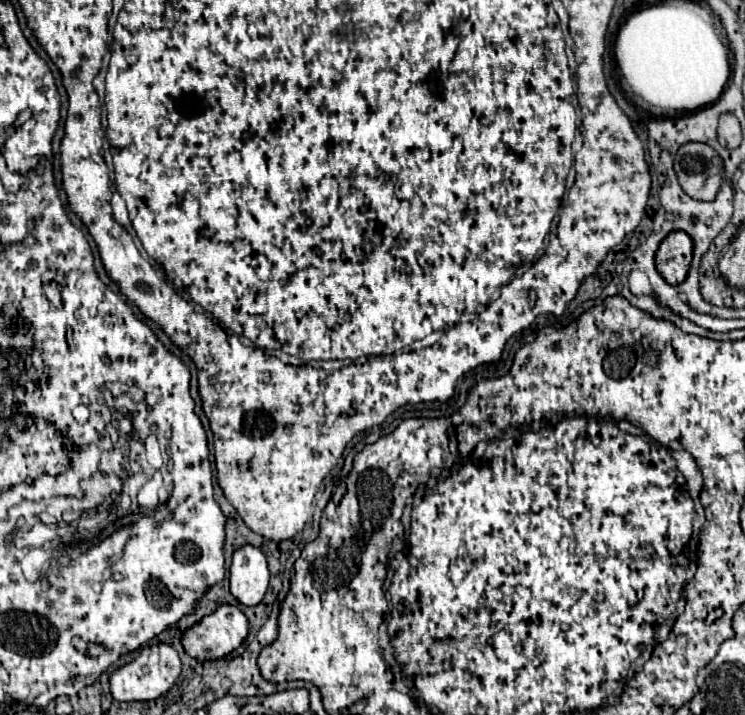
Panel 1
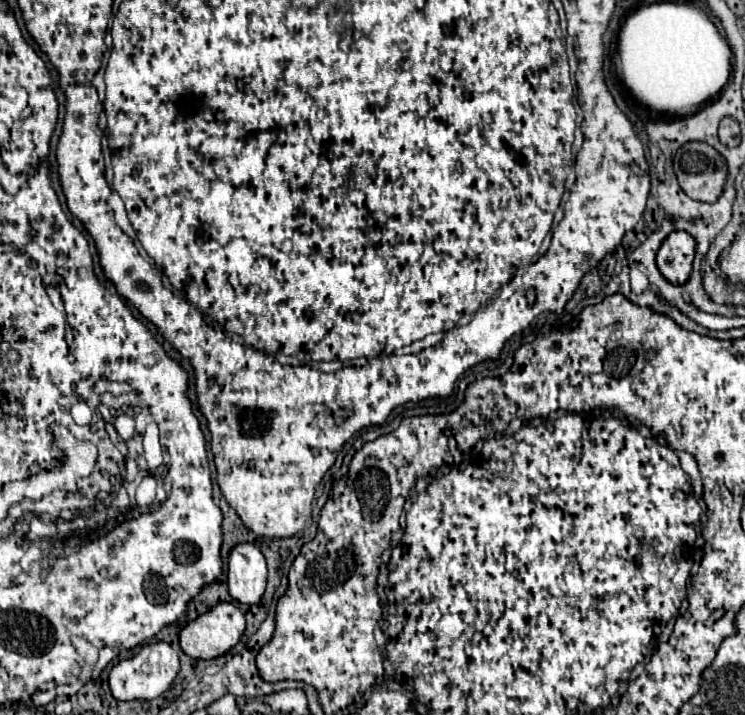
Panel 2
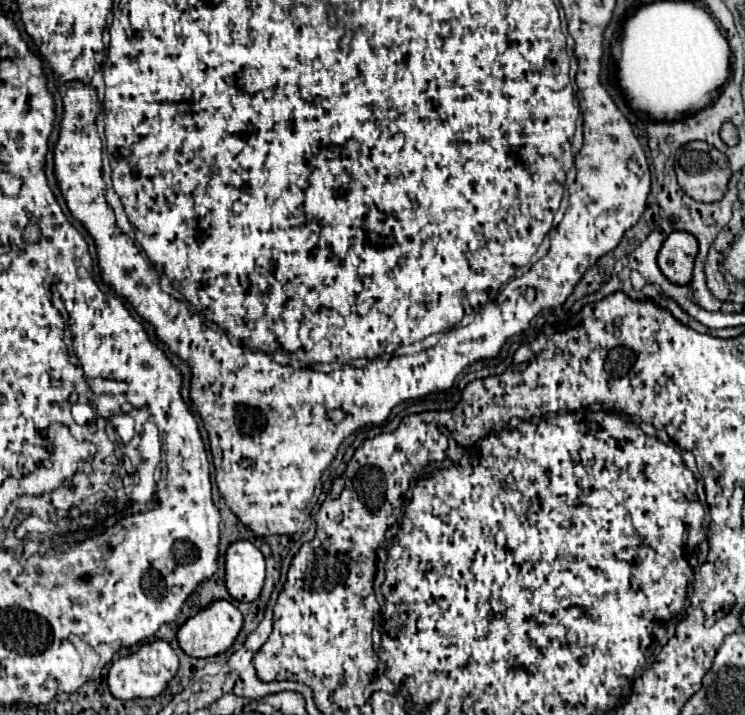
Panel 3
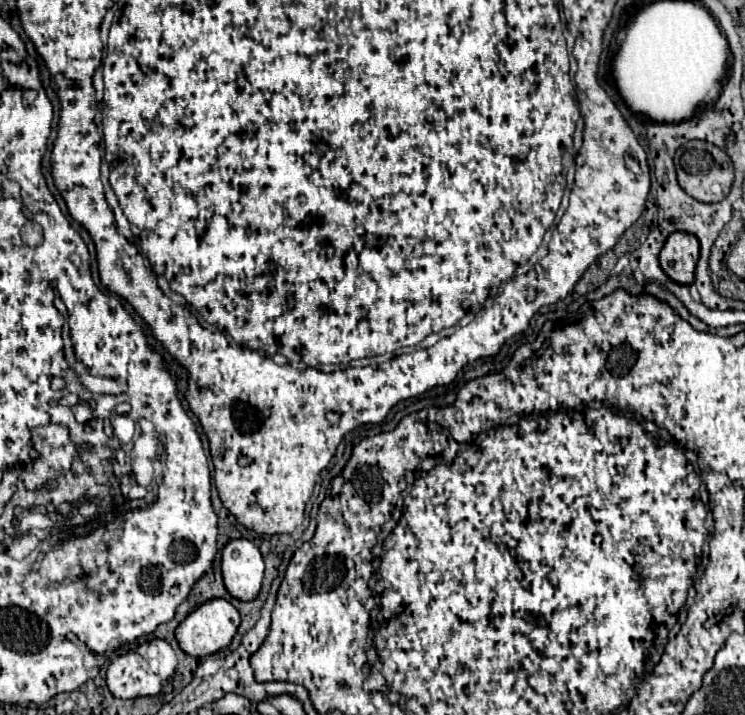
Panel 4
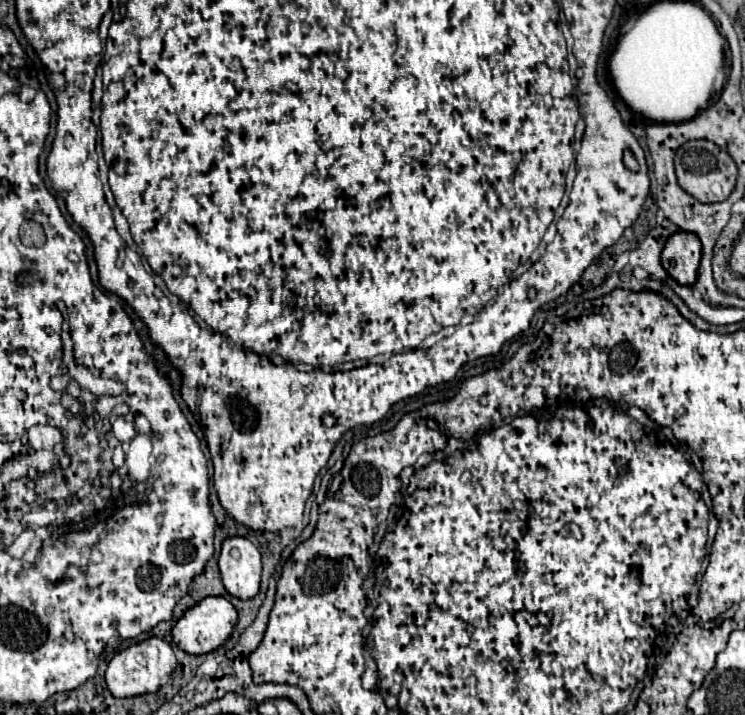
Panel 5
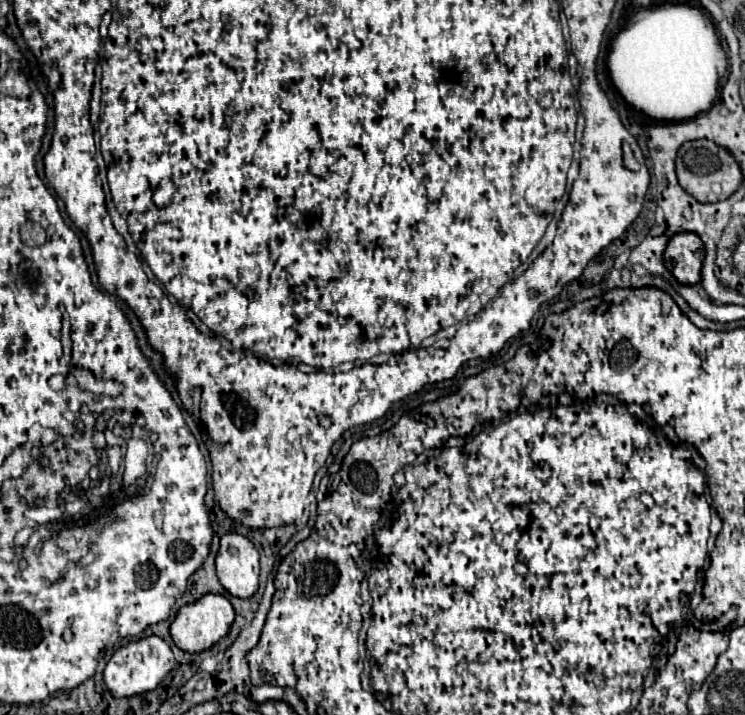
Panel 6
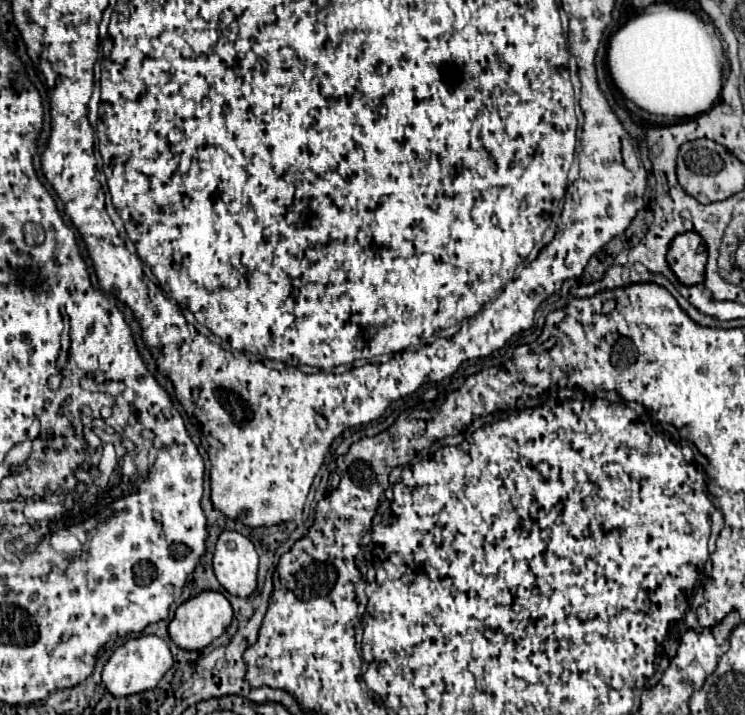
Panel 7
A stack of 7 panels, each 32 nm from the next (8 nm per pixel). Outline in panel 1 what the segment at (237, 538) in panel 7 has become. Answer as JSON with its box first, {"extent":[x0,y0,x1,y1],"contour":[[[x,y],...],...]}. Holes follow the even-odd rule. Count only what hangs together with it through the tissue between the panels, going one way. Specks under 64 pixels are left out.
{"extent":[228,544,270,606],"contour":[[[250,544],[240,546],[238,550],[246,550],[246,552],[238,558],[236,558],[236,550],[232,554],[230,576],[228,576],[230,594],[244,606],[256,606],[262,602],[268,590],[270,572],[268,572],[266,556]]]}

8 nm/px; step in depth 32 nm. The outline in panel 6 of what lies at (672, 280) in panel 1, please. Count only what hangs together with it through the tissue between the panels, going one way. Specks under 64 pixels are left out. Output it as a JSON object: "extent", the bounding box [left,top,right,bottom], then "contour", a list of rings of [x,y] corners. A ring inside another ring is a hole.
{"extent":[664,232,704,284],"contour":[[[694,232],[676,234],[668,242],[664,262],[680,284],[698,284],[704,262],[704,248],[700,236]]]}

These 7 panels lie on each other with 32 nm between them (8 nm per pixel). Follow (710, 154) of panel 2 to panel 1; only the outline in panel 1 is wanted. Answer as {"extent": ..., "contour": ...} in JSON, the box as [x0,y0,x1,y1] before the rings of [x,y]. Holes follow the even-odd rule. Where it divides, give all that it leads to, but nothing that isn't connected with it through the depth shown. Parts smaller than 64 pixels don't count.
{"extent":[674,142,724,202],"contour":[[[688,142],[674,158],[674,172],[690,198],[712,202],[724,180],[724,162],[708,144]]]}

